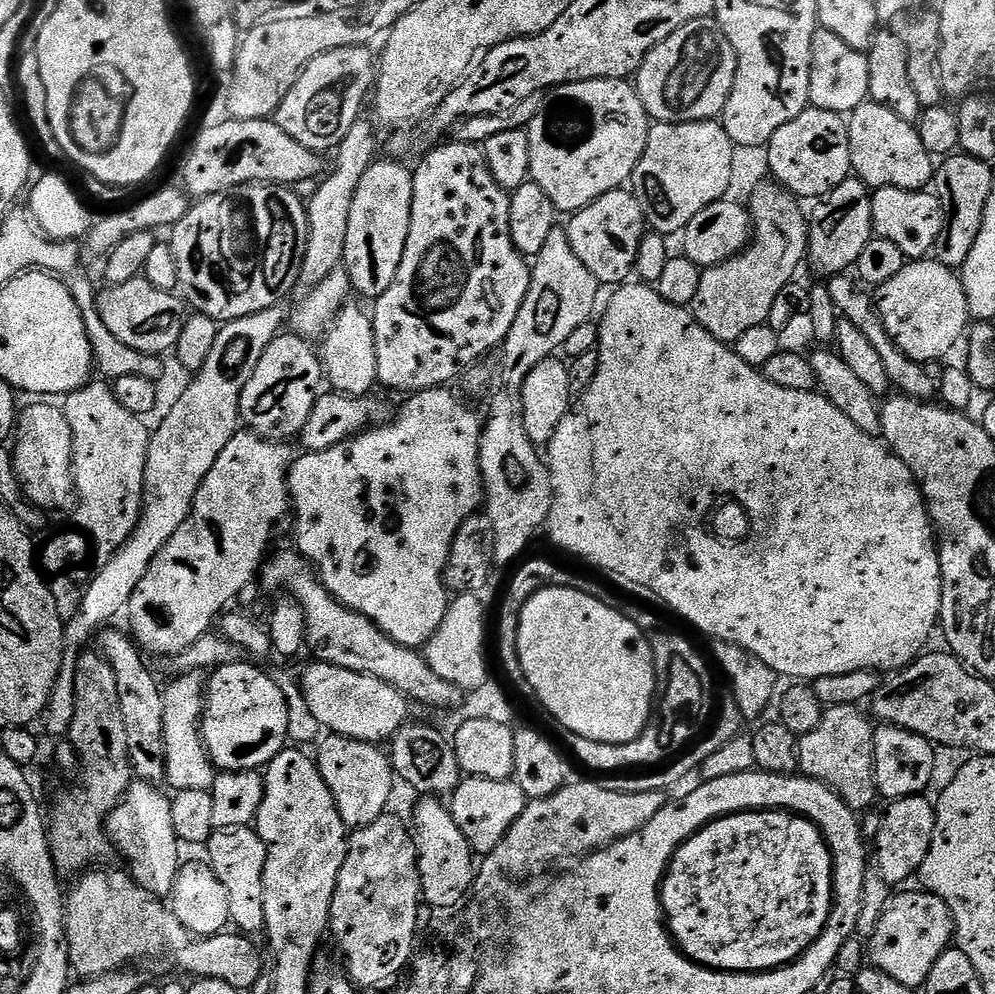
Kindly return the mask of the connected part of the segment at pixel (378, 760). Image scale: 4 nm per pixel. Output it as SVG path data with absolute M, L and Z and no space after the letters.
M335 734L325 735L319 746L320 749L314 752L316 766L349 830L370 826L370 822L389 811L394 773L389 753L385 749L383 752L383 747Z

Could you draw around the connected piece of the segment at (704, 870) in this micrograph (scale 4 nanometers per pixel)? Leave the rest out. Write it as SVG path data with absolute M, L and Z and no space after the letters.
M752 804L749 808L732 808L732 812L716 812L716 816L708 816L701 824L696 824L684 840L679 840L668 852L668 860L664 860L664 868L660 868L660 876L656 876L654 885L656 906L662 904L660 916L660 932L664 932L664 940L668 940L668 948L688 964L688 968L696 968L696 972L708 972L708 976L736 976L737 974L754 974L756 972L785 971L794 968L816 948L816 944L826 942L833 935L830 930L832 916L836 916L838 902L838 886L836 884L836 848L832 848L832 840L826 840L816 824L816 816L808 816L808 812L800 812L800 808L788 808L788 804Z

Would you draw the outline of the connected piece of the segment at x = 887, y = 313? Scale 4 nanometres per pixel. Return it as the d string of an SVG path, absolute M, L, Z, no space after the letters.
M935 258L905 263L904 268L898 270L898 274L894 274L894 278L890 278L890 282L879 285L875 302L876 308L880 311L880 317L884 319L886 334L890 334L890 338L894 338L898 350L902 350L910 358L921 362L942 359L959 340L961 343L965 339L970 328L966 294L962 290L959 275L945 264L939 264Z

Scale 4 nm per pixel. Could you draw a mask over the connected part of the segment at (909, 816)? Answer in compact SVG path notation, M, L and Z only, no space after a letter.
M921 794L891 801L880 816L880 829L874 834L874 868L889 886L907 885L904 883L919 873L922 862L926 862L926 854L930 854L930 842L934 838L936 825L936 805L928 798Z

